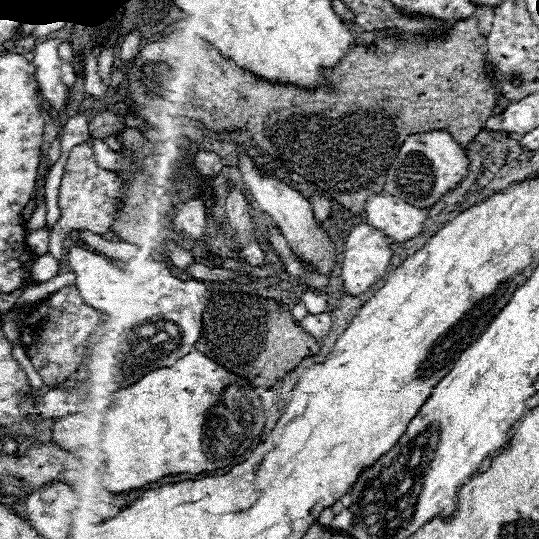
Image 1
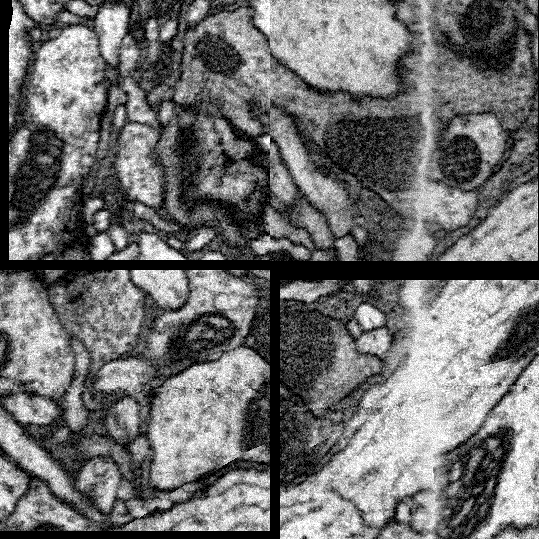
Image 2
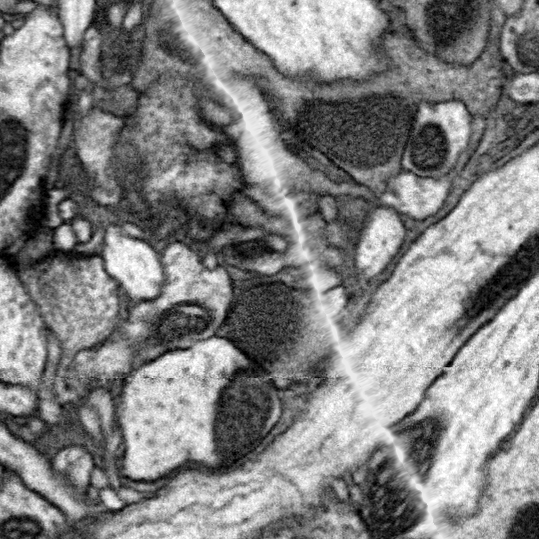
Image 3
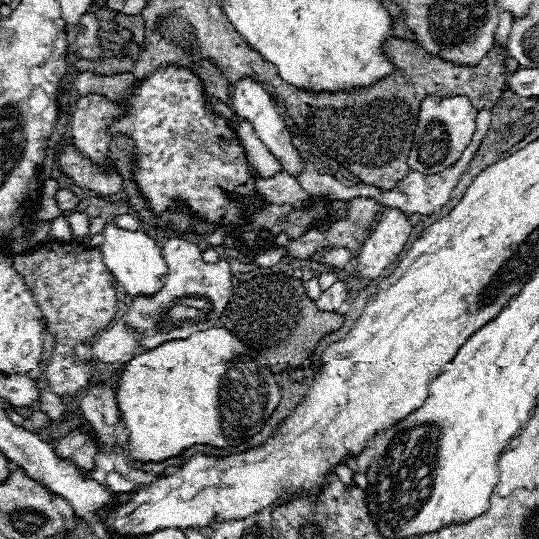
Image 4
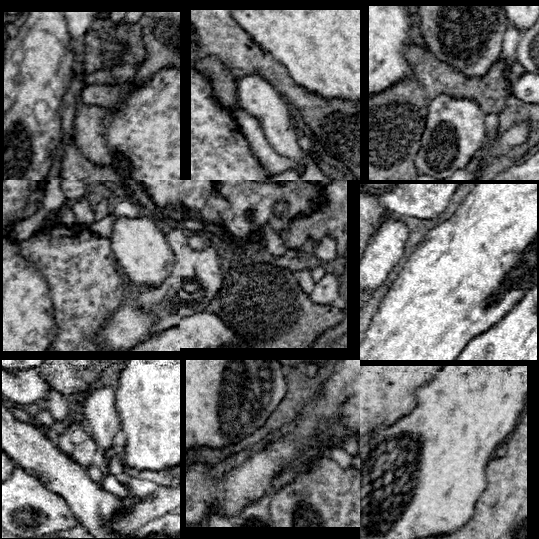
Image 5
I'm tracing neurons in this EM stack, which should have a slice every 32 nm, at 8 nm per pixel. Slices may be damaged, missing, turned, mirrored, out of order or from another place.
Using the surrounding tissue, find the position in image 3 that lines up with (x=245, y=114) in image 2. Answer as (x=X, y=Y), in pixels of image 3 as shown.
(x=210, y=104)

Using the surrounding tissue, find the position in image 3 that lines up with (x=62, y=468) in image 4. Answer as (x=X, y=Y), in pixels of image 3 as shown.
(x=57, y=479)

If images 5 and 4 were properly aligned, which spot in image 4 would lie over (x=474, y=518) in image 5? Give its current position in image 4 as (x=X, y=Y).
(x=488, y=511)

